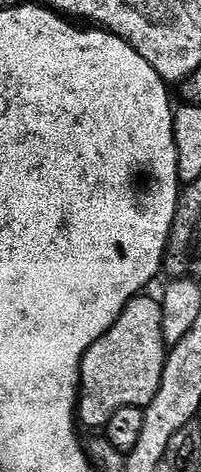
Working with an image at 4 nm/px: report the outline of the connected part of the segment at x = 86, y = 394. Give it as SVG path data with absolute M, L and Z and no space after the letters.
M147 295L134 296L117 318L117 322L113 322L108 332L101 334L101 338L97 338L97 342L93 342L93 346L89 346L85 354L82 370L79 372L81 395L77 409L78 423L84 429L85 427L106 429L109 418L113 418L113 414L117 414L117 410L122 408L146 408L149 402L153 402L161 386L169 351L167 336L163 333L163 305L156 297L154 300L153 297Z

